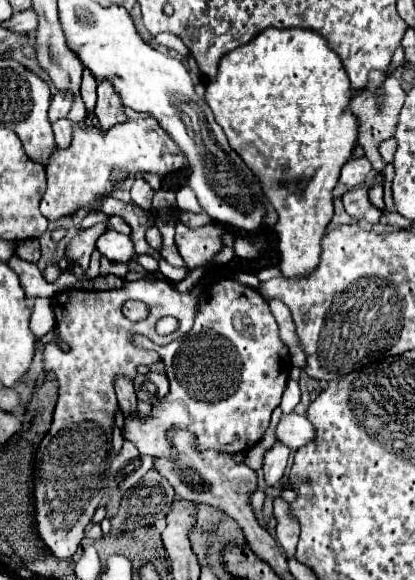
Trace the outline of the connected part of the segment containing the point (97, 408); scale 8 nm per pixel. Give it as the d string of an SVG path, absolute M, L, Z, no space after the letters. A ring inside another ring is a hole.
M165 279L157 281L131 281L125 283L121 289L111 291L61 291L53 297L53 311L55 311L55 335L59 341L51 341L45 345L43 351L43 371L45 375L53 375L59 383L59 399L53 413L51 429L47 431L45 439L39 445L39 453L35 459L35 507L37 507L37 529L43 539L43 543L57 555L57 557L73 557L77 551L79 541L83 539L85 527L91 523L93 513L97 505L101 503L107 487L107 471L109 471L109 459L111 459L111 437L113 437L113 425L115 425L115 413L119 409L117 395L115 395L115 379L119 375L127 379L135 379L139 365L153 365L159 361L159 355L155 351L137 349L129 341L129 333L143 333L157 345L167 345L173 339L179 339L193 327L193 319L197 315L197 295L193 293L179 293L175 287L171 287ZM125 301L143 301L149 307L149 315L143 321L129 321L121 307ZM163 315L173 315L179 319L179 329L171 335L157 335L155 333L155 321Z

